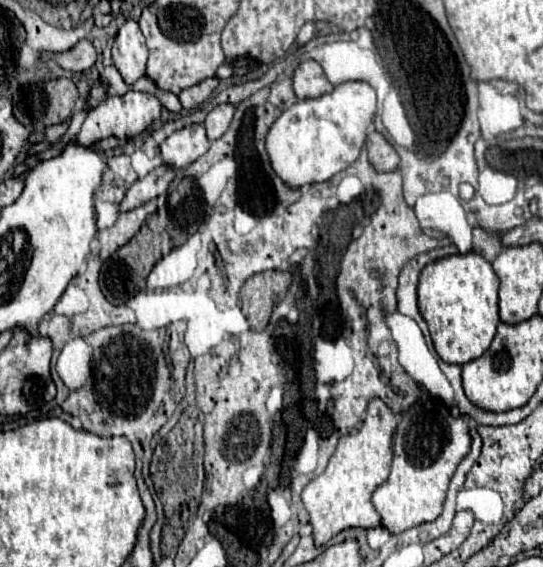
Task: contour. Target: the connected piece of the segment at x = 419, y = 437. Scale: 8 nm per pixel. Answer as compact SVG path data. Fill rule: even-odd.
M426 395L412 405L408 413L402 413L394 437L390 477L372 495L372 503L382 517L382 527L388 533L398 535L410 527L438 519L450 477L456 471L456 465L468 455L468 449L470 435L466 415L452 415L448 407Z

